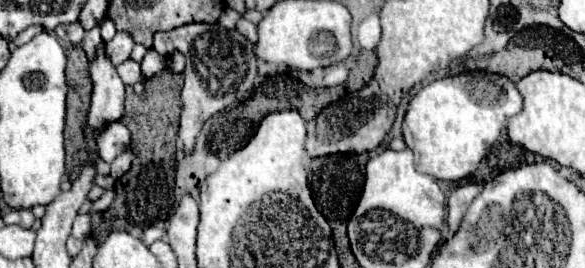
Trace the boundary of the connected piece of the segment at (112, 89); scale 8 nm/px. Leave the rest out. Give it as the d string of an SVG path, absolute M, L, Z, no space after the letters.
M101 46L95 62L91 62L91 80L93 80L93 96L91 108L87 114L87 124L93 132L99 132L103 124L111 124L111 120L121 120L125 110L125 84L121 82L115 66L105 56Z

